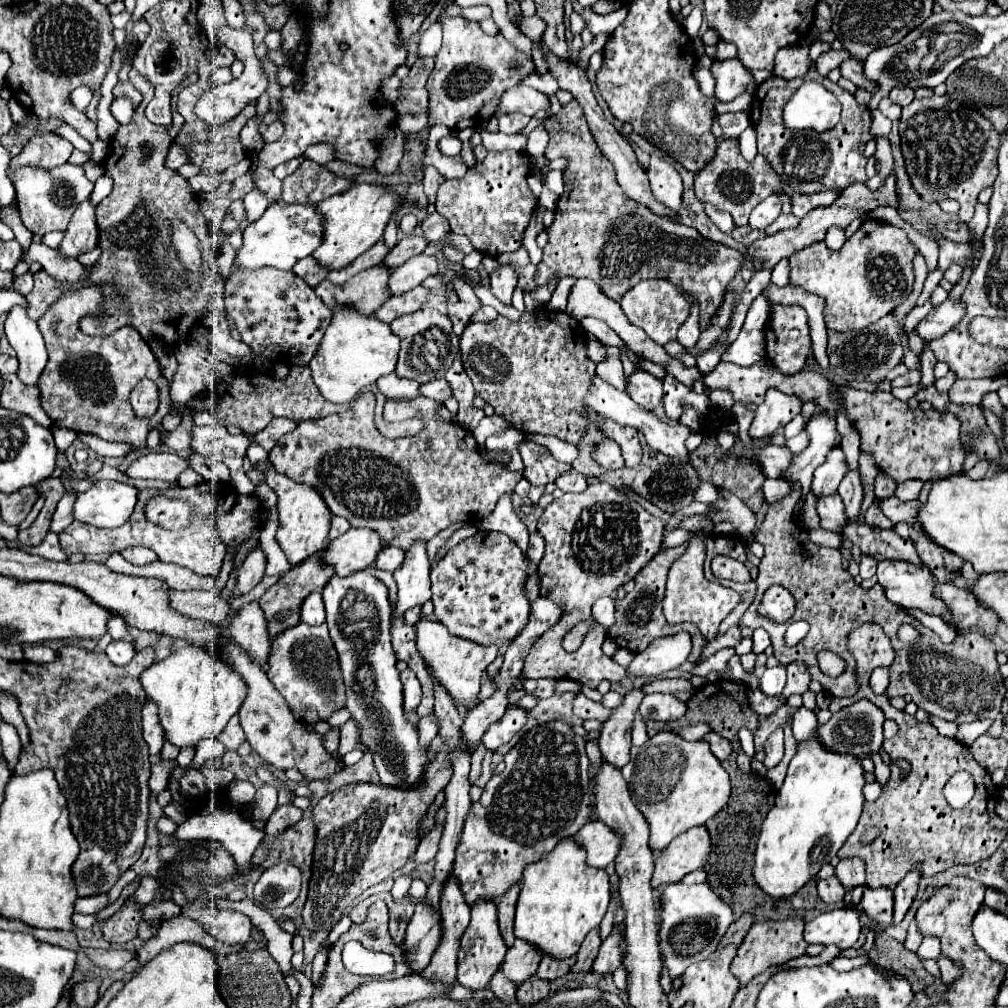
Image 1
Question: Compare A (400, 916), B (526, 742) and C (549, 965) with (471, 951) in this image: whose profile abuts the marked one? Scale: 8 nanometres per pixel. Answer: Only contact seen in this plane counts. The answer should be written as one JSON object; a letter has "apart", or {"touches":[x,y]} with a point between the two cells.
{"A":"apart","B":{"touches":[483,898]},"C":"apart"}

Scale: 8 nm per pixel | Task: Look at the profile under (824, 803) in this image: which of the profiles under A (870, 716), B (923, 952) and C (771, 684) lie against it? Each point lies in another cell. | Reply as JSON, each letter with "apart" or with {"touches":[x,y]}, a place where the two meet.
{"A":{"touches":[834,750]},"B":"apart","C":"apart"}

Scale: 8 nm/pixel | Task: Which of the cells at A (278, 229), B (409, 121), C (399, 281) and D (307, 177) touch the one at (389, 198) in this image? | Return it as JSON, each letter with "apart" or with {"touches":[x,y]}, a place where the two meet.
{"A":{"touches":[322,229]},"B":"apart","C":"apart","D":{"touches":[331,195]}}

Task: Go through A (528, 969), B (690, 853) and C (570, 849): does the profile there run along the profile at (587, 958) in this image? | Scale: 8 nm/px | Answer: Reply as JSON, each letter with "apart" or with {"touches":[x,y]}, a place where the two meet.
{"A":"apart","B":"apart","C":{"touches":[584,940]}}

